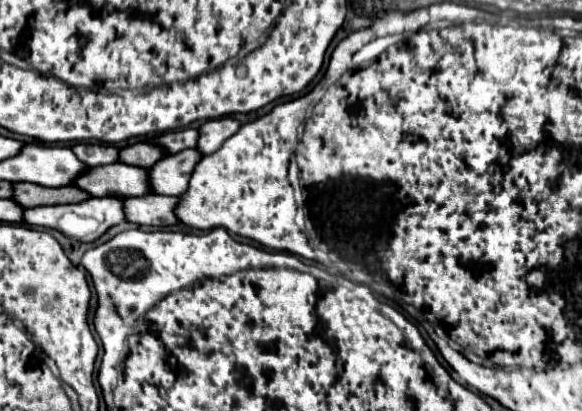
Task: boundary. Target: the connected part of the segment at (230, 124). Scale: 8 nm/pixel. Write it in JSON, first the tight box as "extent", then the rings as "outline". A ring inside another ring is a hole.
{"extent":[198,117,242,155],"outline":[[[222,117],[222,119],[212,119],[206,121],[200,127],[200,139],[198,139],[198,151],[208,155],[214,153],[230,135],[234,135],[238,129],[242,127],[240,121],[232,119],[232,117]]]}

